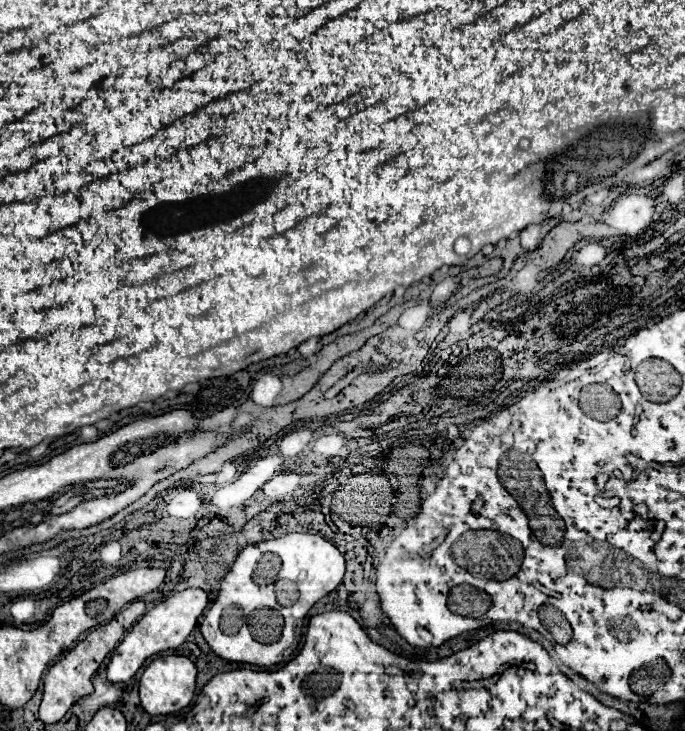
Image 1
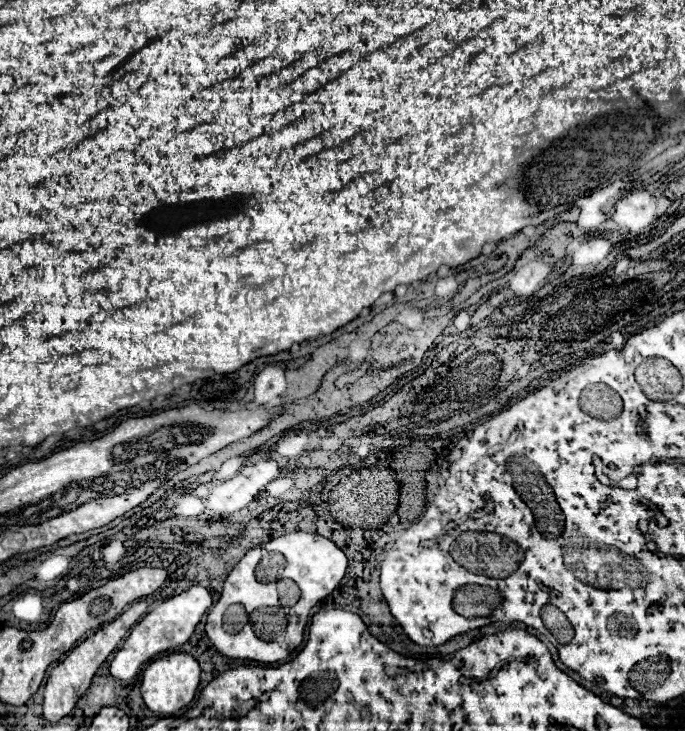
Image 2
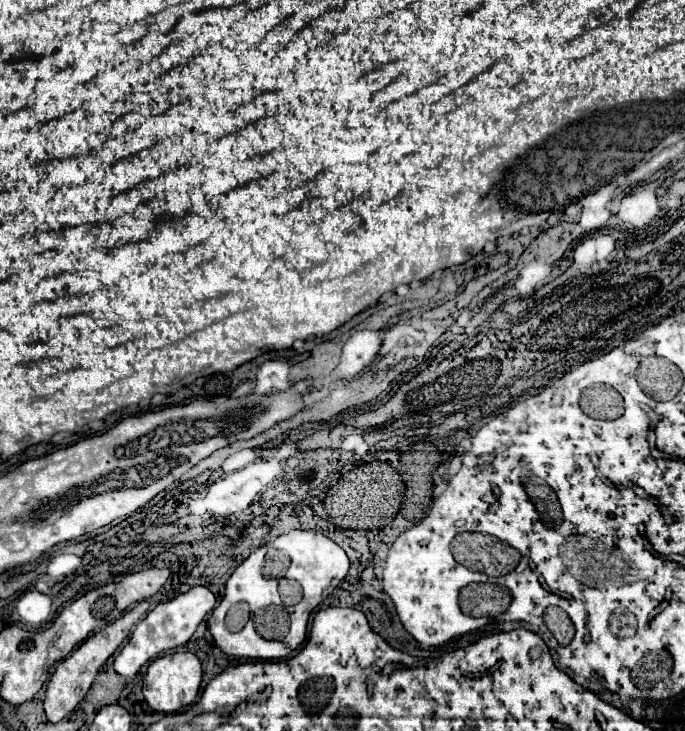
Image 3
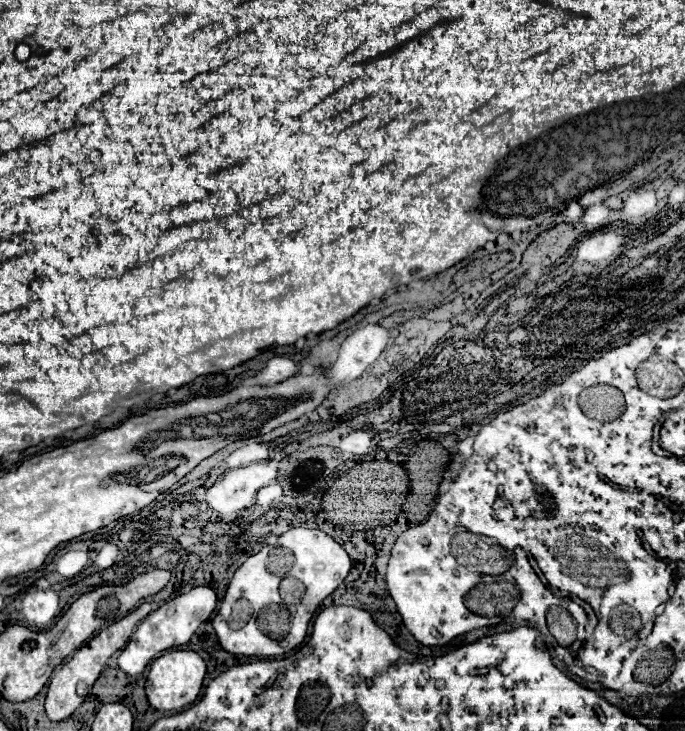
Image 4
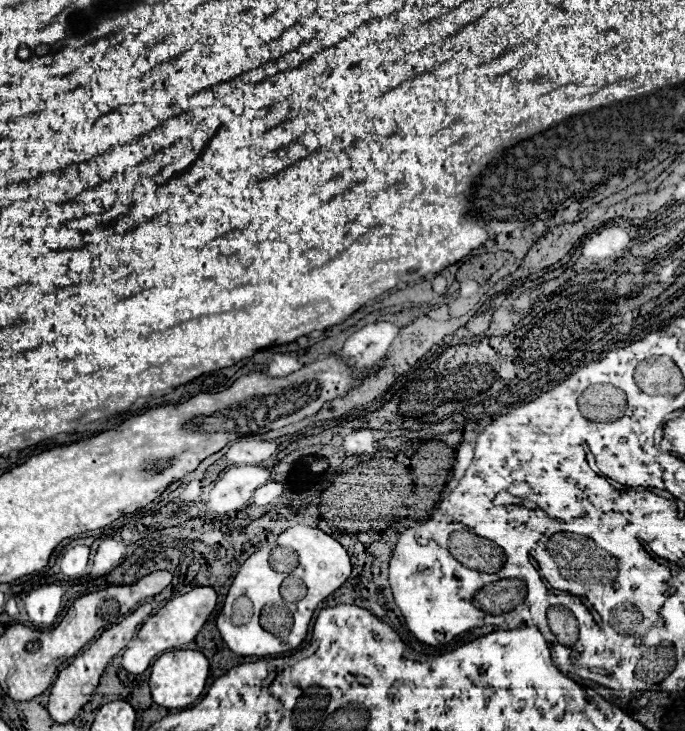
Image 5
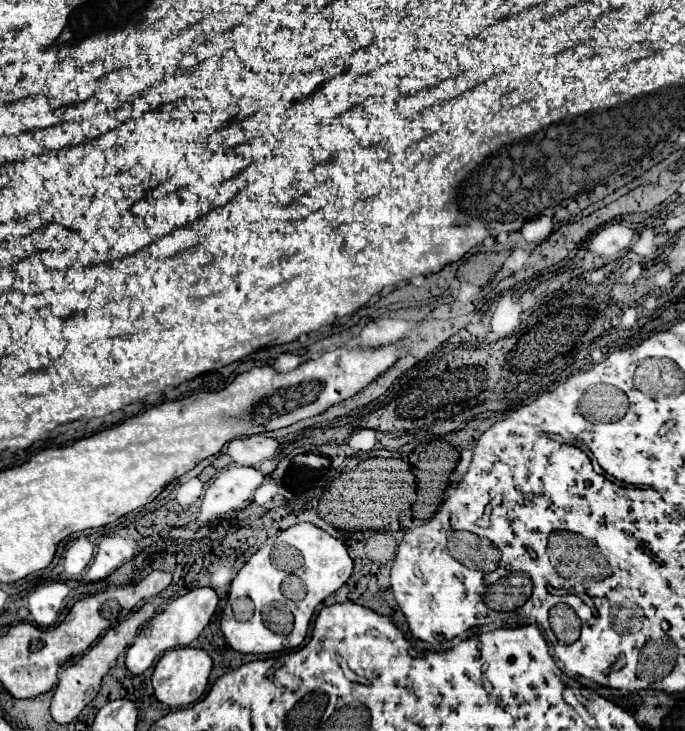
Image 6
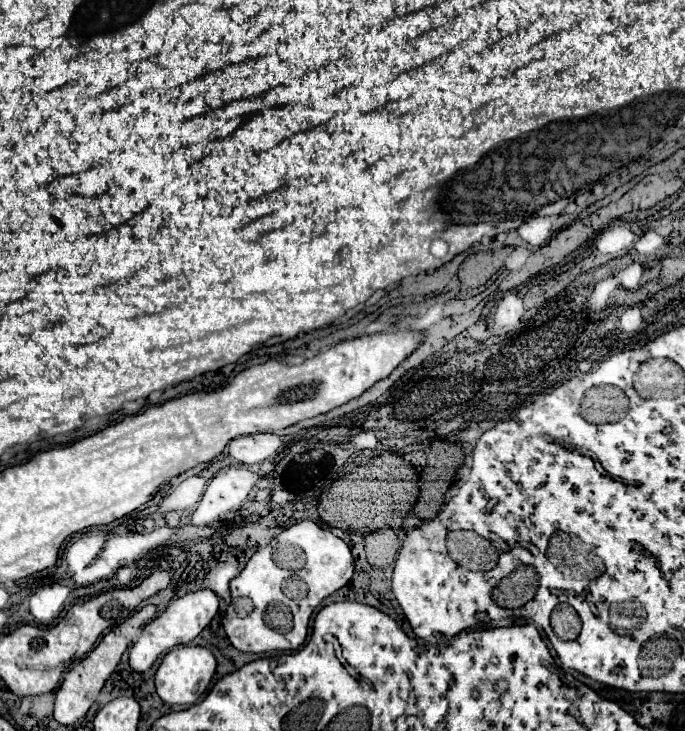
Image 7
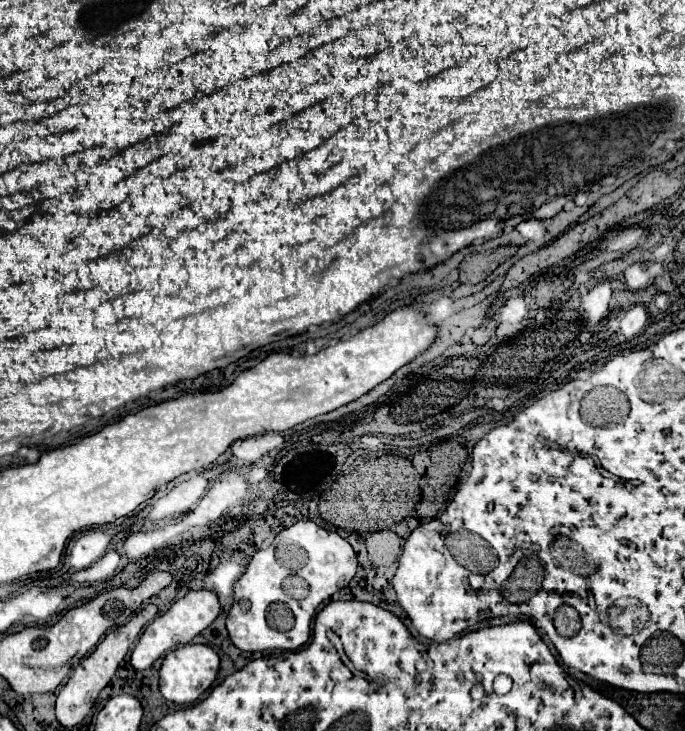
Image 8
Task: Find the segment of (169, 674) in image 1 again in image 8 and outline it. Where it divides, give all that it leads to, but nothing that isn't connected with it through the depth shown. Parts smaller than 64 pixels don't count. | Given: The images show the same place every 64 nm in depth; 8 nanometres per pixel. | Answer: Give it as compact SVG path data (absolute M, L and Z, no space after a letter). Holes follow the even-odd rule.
M192 644L192 646L184 646L184 648L178 648L174 652L170 652L162 666L160 666L160 694L170 700L170 702L176 702L176 704L186 704L186 702L194 702L198 700L208 688L210 684L216 680L216 674L218 674L218 668L220 668L220 658L218 654L204 646L204 644Z

